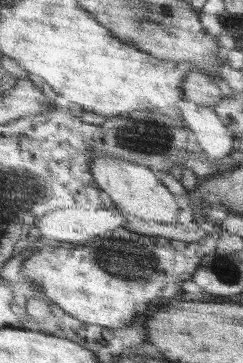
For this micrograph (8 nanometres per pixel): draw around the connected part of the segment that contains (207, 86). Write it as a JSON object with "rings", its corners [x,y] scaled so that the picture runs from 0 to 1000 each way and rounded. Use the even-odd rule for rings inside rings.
{"rings":[[[798,193],[765,209],[761,226],[749,226],[749,253],[757,278],[852,298],[877,298],[926,267],[864,207],[823,193]]]}

